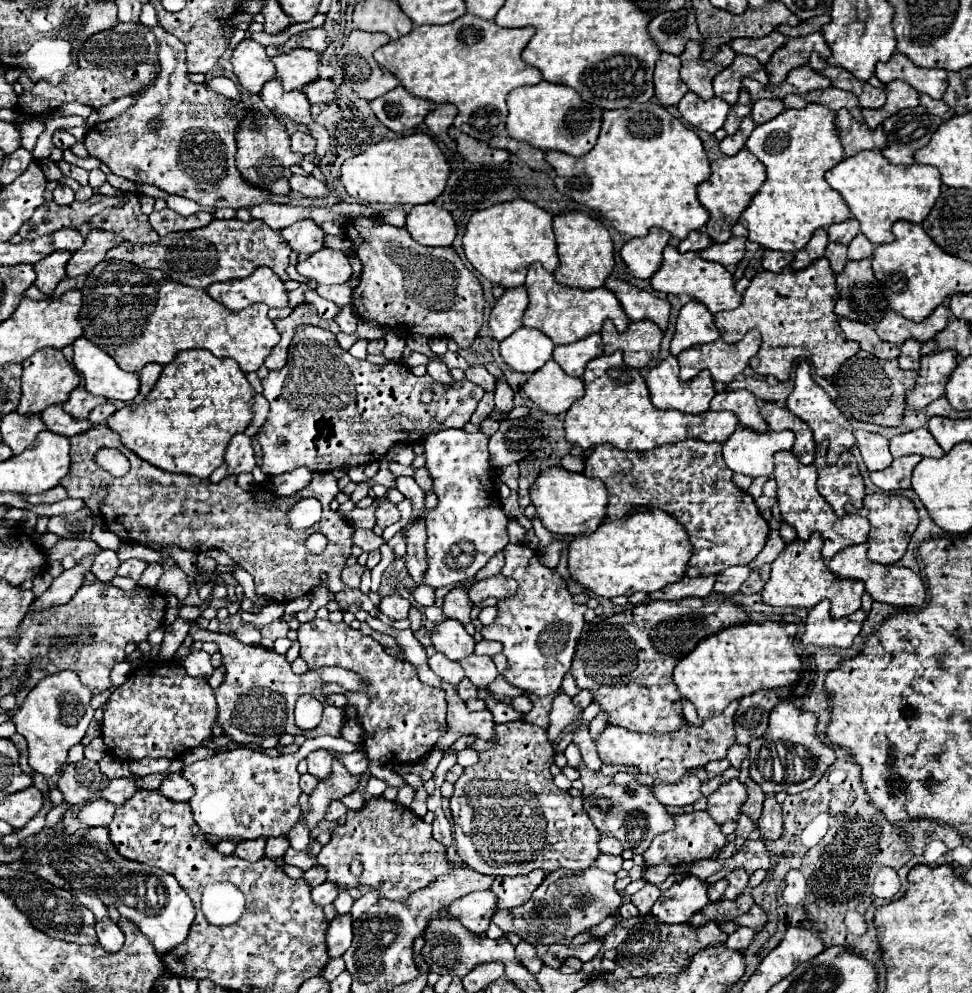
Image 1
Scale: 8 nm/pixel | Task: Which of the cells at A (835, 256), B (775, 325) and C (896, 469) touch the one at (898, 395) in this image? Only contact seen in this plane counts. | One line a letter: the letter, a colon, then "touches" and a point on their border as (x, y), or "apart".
A: apart
B: touches (845, 361)
C: apart

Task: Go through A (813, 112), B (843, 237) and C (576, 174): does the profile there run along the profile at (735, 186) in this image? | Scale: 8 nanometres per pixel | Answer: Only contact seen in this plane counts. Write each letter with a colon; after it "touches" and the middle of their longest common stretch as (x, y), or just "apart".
A: touches (763, 181)
B: apart
C: touches (698, 198)

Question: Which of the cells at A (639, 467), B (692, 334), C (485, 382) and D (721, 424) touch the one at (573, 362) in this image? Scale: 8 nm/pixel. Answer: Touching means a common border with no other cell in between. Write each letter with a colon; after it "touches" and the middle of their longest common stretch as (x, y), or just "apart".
A: apart
B: apart
C: apart
D: touches (590, 361)

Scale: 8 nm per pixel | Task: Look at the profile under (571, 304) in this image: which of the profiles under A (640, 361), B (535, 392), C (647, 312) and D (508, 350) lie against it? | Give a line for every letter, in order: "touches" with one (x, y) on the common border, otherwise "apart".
A: touches (604, 322)
B: apart
C: touches (618, 300)
D: touches (540, 331)

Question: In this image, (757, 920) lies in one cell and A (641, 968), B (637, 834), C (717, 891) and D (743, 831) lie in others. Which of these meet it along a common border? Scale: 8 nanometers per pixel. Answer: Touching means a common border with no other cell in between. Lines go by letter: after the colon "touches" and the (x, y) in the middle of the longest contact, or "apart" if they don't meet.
A: touches (722, 930)
B: apart
C: apart
D: apart

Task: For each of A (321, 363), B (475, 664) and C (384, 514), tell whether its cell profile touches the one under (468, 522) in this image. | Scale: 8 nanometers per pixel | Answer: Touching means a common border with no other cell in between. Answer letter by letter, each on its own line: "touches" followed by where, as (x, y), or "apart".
A: touches (442, 429)
B: apart
C: apart

